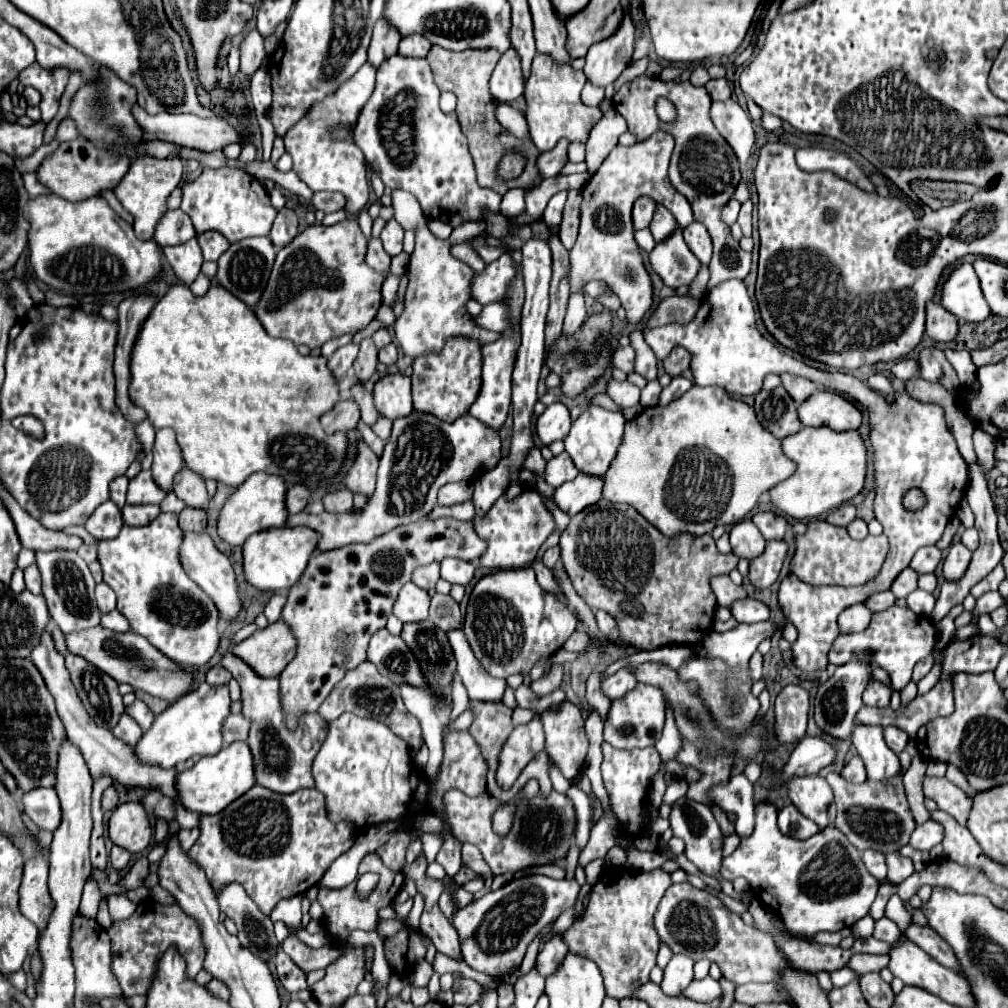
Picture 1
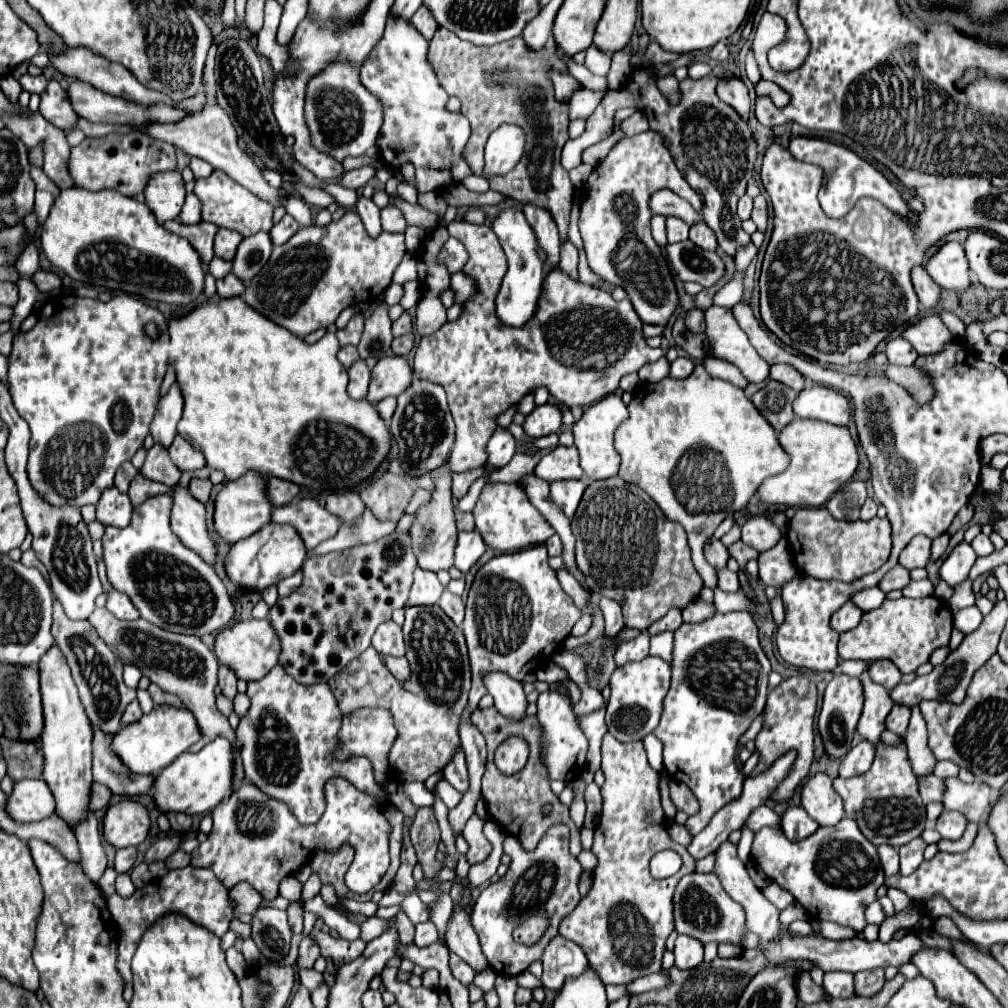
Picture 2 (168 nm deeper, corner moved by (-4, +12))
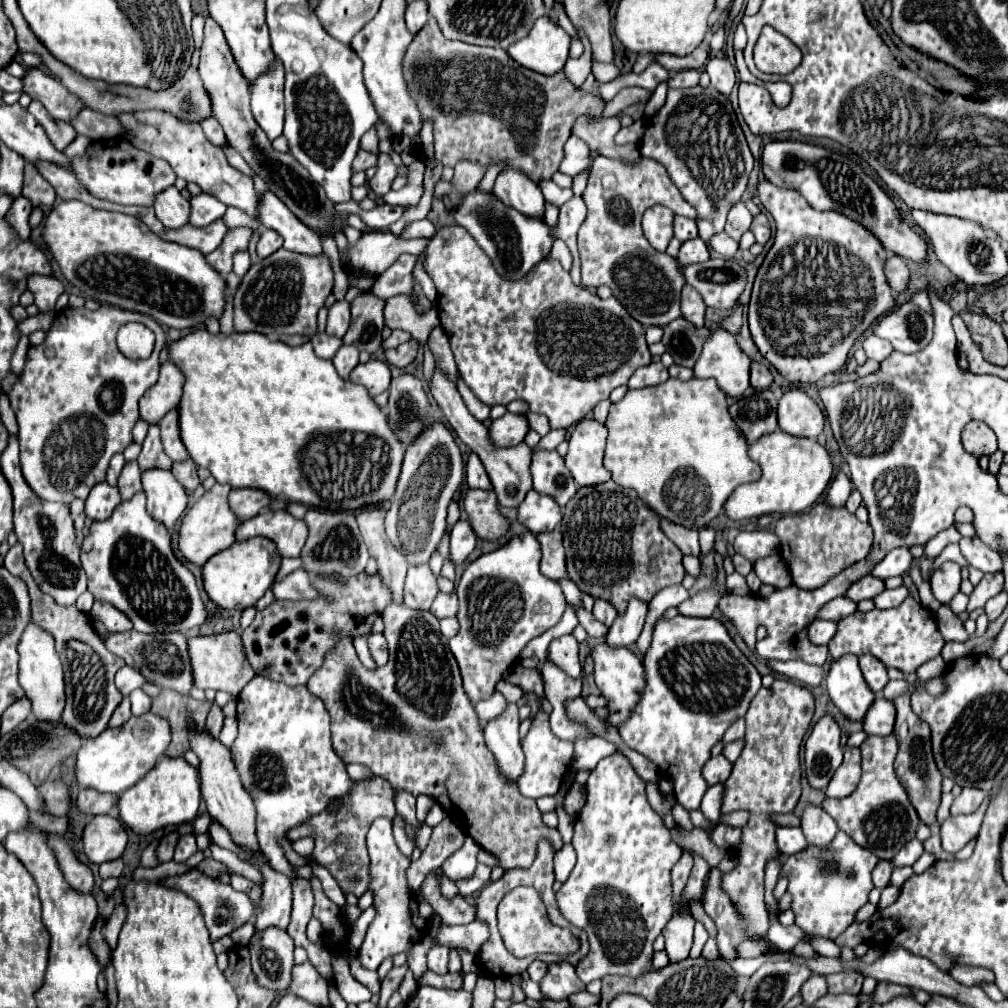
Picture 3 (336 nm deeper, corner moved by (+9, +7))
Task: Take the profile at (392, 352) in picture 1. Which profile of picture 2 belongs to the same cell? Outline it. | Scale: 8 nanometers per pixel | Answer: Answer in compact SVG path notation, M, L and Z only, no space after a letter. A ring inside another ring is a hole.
M409 333L409 335L403 335L403 337L393 339L391 349L393 349L393 353L395 353L395 355L405 357L405 355L413 349L413 345L415 345L415 335L413 335L413 333Z

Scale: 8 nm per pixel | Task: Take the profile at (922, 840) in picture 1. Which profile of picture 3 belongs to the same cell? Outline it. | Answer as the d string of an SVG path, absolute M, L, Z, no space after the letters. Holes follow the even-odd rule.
M984 812L968 816L950 816L940 824L940 842L944 852L958 852L970 838L978 836Z

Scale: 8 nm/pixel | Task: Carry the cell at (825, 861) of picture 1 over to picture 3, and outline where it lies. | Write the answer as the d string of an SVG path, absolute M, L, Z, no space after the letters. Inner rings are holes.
M842 830L836 834L836 840L828 848L812 848L788 856L782 862L780 878L788 878L788 892L792 894L792 912L796 916L796 926L804 932L824 936L834 940L854 922L854 914L860 906L868 902L868 894L874 888L870 872L876 866L878 858L860 848L852 838Z

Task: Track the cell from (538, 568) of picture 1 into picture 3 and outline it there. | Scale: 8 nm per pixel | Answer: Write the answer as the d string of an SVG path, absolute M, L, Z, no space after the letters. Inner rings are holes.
M572 606L572 608L576 612L576 618L578 618L580 626L584 626L584 630L588 632L590 638L600 638L600 636L604 636L608 632L608 628L602 622L598 622L592 614L588 614L582 606Z

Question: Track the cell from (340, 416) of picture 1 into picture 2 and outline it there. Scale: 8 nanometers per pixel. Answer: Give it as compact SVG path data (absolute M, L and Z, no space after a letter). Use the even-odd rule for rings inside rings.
M357 359L351 367L349 367L349 395L353 395L353 399L365 397L367 395L367 385L369 385L369 367L363 359Z

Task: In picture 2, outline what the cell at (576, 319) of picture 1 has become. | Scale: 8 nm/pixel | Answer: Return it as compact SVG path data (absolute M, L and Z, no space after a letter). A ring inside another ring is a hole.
M569 239L561 243L559 267L563 271L569 271L569 275L573 275L573 279L577 279L577 247Z

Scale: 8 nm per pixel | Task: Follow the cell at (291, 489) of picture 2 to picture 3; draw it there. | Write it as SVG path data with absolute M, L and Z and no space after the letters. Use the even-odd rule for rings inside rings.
M238 488L238 490L230 492L228 502L240 520L248 520L248 518L256 516L258 512L262 512L266 506L270 506L270 496L264 490Z

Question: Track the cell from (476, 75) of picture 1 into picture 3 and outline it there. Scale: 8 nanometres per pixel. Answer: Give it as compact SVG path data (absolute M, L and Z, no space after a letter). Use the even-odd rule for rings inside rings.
M432 18L414 36L406 50L404 78L424 120L434 120L434 150L436 160L442 166L454 168L454 164L462 160L478 162L488 168L502 164L504 168L522 170L536 184L542 180L552 180L554 172L558 170L558 164L564 156L562 146L570 136L574 120L582 114L600 116L606 106L606 100L576 88L562 72L542 76L516 64L502 48L482 48L444 38L436 20Z

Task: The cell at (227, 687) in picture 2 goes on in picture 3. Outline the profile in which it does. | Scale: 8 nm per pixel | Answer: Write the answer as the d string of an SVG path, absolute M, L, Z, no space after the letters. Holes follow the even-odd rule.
M214 702L212 708L210 708L210 712L208 712L208 720L206 720L206 726L208 726L208 730L210 730L212 736L218 736L220 728L222 728L222 720L224 720L222 708Z

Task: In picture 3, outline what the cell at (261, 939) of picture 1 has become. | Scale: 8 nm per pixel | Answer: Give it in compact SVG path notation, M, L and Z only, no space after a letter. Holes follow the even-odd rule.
M280 928L256 930L250 938L248 950L252 956L252 970L258 978L258 984L276 992L288 990L290 970L294 966L294 942L288 932Z

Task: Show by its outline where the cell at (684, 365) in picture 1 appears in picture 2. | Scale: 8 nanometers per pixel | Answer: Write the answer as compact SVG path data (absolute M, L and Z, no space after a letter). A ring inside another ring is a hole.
M699 307L689 309L689 311L687 311L687 317L685 317L685 325L687 325L691 331L705 331L703 309L699 309Z

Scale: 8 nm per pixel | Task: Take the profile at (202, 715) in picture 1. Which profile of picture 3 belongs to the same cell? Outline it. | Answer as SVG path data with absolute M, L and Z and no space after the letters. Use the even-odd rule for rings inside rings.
M146 712L144 716L132 716L120 728L106 728L100 736L86 740L76 756L76 778L80 788L94 788L98 792L120 794L146 776L156 762L164 756L170 744L168 720Z

